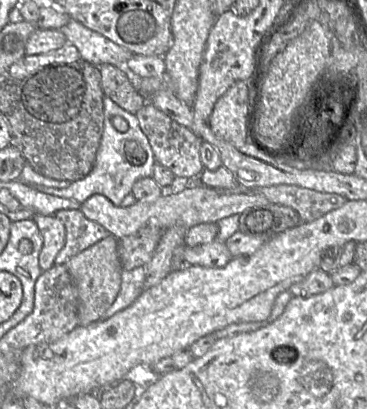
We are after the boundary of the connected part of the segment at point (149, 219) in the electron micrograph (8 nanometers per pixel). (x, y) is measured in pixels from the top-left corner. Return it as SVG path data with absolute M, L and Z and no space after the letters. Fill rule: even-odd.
M203 184L188 186L181 191L164 192L153 201L137 200L129 207L114 205L105 196L94 194L80 204L80 210L89 220L102 225L110 235L118 240L134 234L139 229L155 225L163 229L174 225L193 227L201 223L218 222L219 220L241 214L246 209L270 203L267 198L257 192L251 193L225 193Z

